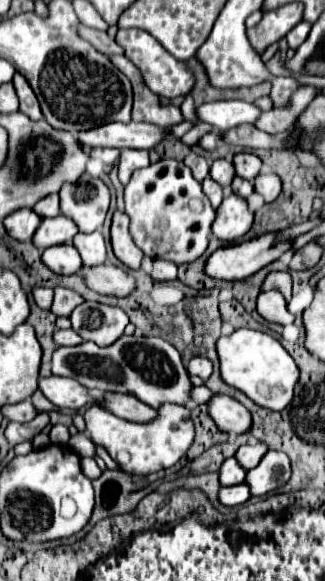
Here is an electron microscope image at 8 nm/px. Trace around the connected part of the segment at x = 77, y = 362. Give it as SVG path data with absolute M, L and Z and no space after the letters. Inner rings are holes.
M123 334L111 346L97 346L95 342L81 342L79 346L59 346L53 352L53 374L77 380L89 390L111 390L135 394L151 408L161 402L187 404L191 382L181 362L179 350L157 336L127 336Z

